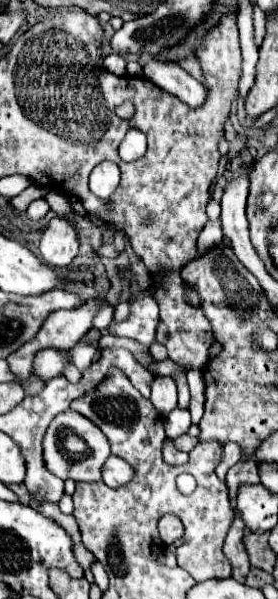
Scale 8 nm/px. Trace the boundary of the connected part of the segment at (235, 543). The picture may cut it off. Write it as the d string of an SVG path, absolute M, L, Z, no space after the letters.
M235 515L235 521L233 521L233 525L231 525L229 533L227 533L225 547L223 547L223 553L225 553L225 557L229 559L229 563L233 567L233 579L237 579L239 583L245 583L245 577L247 577L249 569L251 569L247 553L245 553L245 549L241 545L241 537L245 535L243 531L245 531L245 525Z

